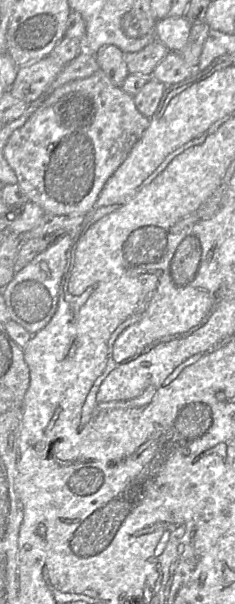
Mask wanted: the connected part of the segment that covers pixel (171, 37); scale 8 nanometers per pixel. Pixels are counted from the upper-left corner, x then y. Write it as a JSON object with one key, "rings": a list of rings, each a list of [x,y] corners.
{"rings":[[[166,16],[157,20],[155,26],[156,40],[164,44],[171,52],[180,52],[187,44],[191,24],[181,17]]]}

